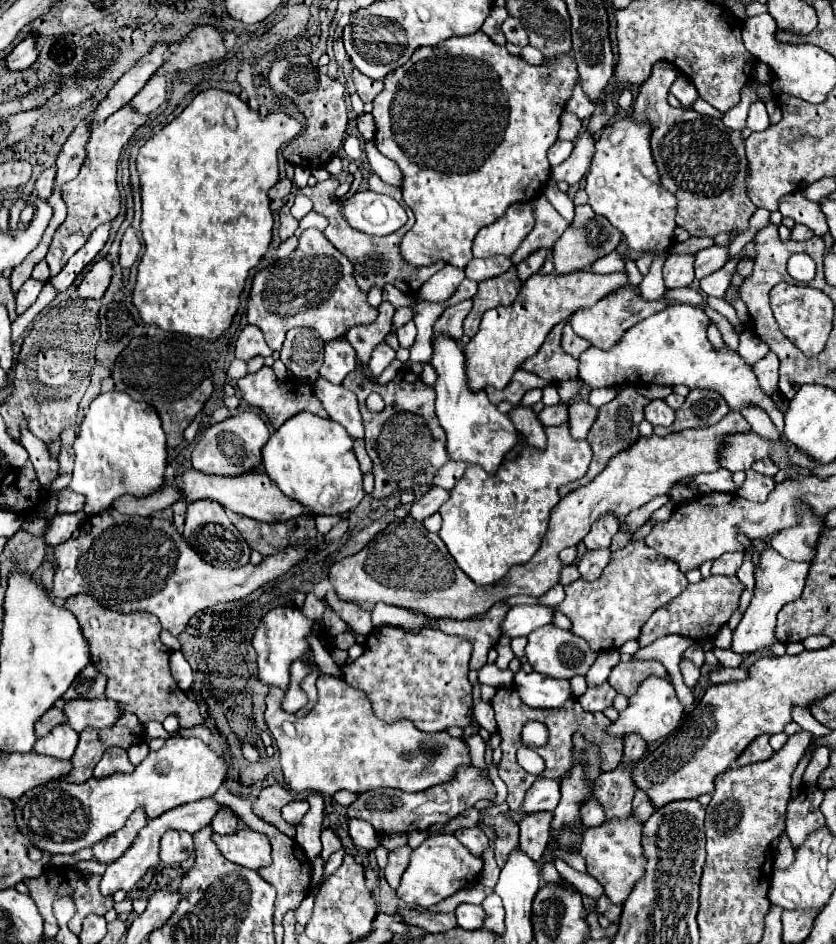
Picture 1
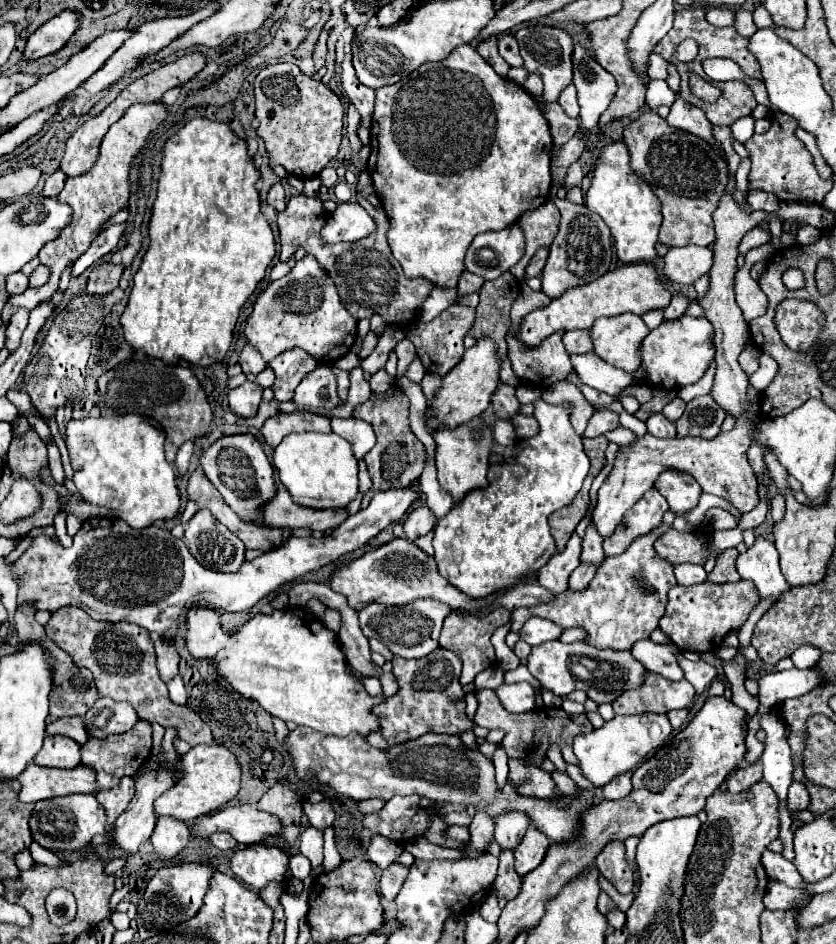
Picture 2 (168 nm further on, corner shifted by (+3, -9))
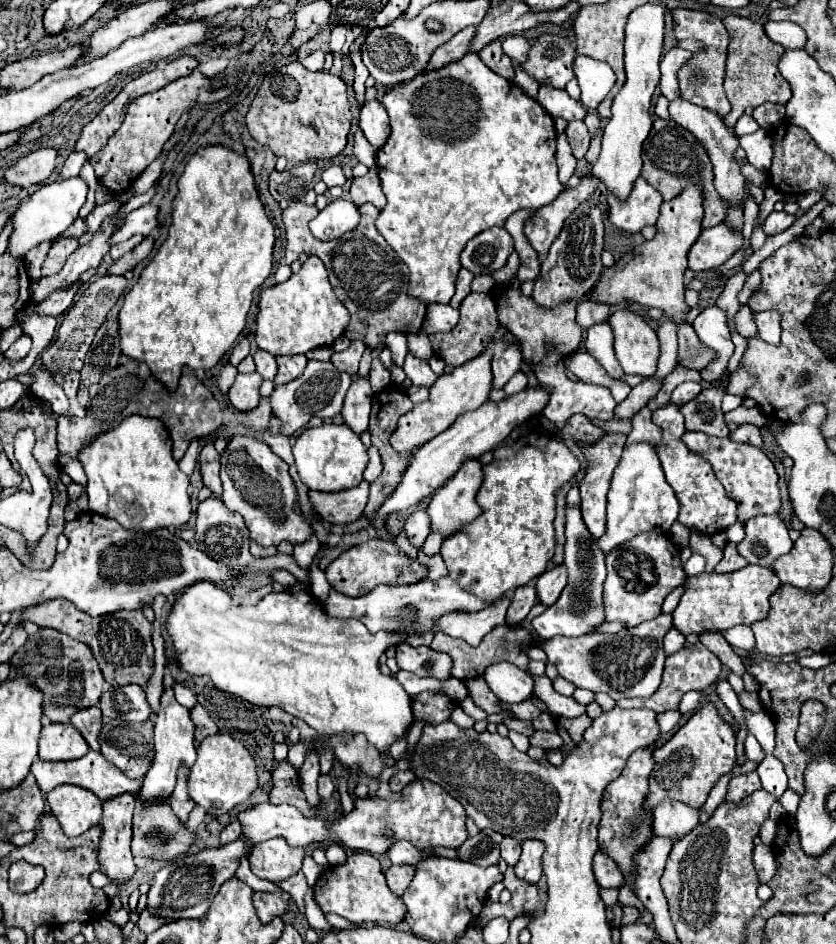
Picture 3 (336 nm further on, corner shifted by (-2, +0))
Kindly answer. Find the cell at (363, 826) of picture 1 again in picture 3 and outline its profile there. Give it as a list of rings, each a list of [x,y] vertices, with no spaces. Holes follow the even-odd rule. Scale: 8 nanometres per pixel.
[[[395,841],[389,851],[387,851],[391,863],[395,865],[401,865],[401,863],[407,863],[407,865],[417,865],[417,861],[421,859],[419,851],[415,849],[415,845],[411,841]]]

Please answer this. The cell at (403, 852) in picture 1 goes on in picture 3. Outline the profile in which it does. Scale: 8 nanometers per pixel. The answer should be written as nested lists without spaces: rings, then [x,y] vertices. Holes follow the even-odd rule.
[[[391,865],[391,869],[385,873],[387,885],[397,897],[403,895],[403,891],[411,883],[413,875],[415,875],[415,867],[413,865]]]

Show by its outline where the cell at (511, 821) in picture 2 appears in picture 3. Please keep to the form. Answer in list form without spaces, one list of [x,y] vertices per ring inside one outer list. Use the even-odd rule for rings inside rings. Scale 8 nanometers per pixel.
[[[505,837],[501,843],[501,859],[505,859],[507,865],[515,865],[519,855],[521,855],[521,843],[515,837]]]

